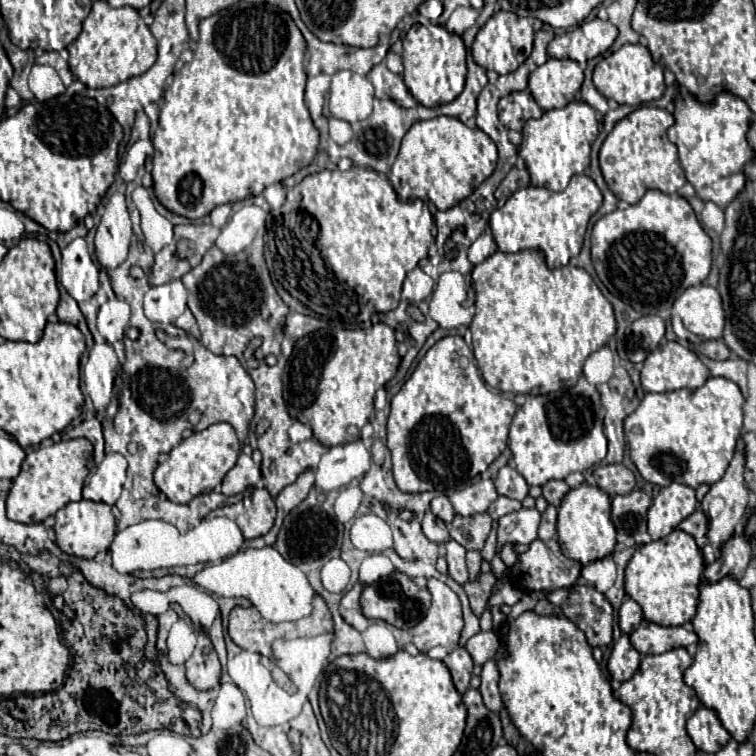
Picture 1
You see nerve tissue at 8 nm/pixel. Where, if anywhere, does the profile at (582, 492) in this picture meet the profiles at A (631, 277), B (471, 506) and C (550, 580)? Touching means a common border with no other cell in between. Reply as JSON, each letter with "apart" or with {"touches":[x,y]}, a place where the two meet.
{"A":"apart","B":"apart","C":{"touches":[566,555]}}

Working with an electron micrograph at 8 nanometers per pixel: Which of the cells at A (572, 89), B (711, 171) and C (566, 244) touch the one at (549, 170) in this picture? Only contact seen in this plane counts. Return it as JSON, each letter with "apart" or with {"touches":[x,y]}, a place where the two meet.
{"A":{"touches":[560,107]},"B":"apart","C":{"touches":[559,190]}}

